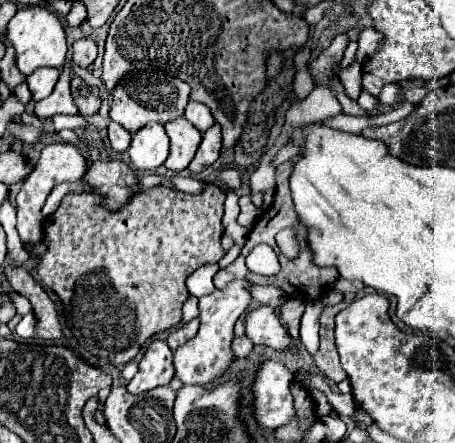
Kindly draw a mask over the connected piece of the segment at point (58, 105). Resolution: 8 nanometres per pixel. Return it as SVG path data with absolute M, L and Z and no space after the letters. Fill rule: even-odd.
M62 71L60 73L60 79L54 87L54 91L36 103L36 117L40 119L50 119L58 113L64 113L64 115L78 115L78 107L74 105L72 101L72 95L70 95L70 71Z

